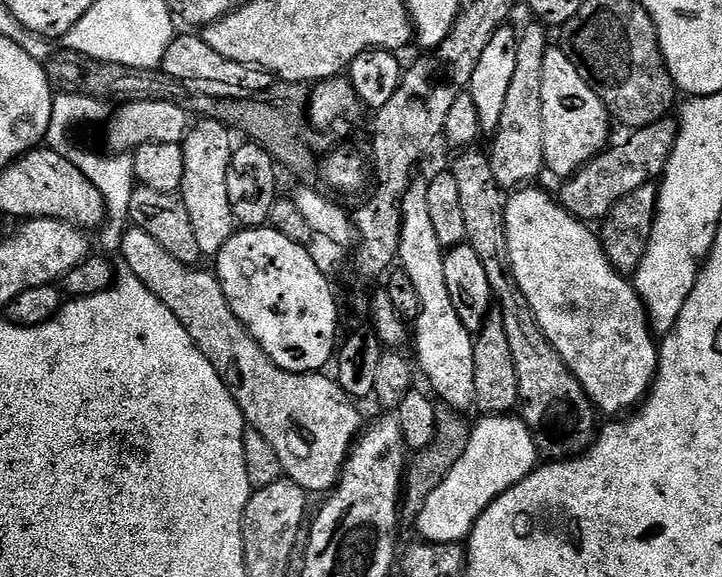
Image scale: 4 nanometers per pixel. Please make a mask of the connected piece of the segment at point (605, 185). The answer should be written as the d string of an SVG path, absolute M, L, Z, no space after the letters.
M665 118L645 128L635 129L629 135L632 137L621 144L613 143L561 183L564 185L560 188L559 207L581 222L603 221L604 217L610 214L612 207L622 202L622 198L626 198L626 194L634 194L634 190L638 190L643 184L651 184L663 177L672 147L676 144L677 131L677 121Z

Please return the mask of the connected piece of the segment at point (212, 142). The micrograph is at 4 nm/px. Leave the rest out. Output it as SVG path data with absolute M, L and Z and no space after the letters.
M197 119L188 129L182 141L184 149L184 177L179 199L184 199L182 211L190 229L195 251L208 258L215 257L222 250L234 231L230 202L226 194L226 174L234 151L233 133L218 122Z

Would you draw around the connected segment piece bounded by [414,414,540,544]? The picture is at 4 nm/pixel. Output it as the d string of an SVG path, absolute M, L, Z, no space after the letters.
M505 414L502 416L484 416L480 418L480 422L475 426L475 424L471 427L471 430L468 433L467 446L465 446L464 452L462 452L462 456L460 456L459 460L454 464L451 468L450 472L446 476L445 480L443 480L442 484L428 496L427 500L425 500L425 504L420 511L417 520L415 522L414 528L415 531L418 530L419 536L425 543L430 544L458 544L462 541L465 541L472 532L473 526L476 524L477 519L484 513L486 506L490 504L490 502L497 500L501 496L502 493L505 493L506 490L512 489L514 485L518 482L524 480L529 474L535 469L540 462L540 455L534 446L532 435L529 432L529 428L525 426L524 421L520 419L520 417Z

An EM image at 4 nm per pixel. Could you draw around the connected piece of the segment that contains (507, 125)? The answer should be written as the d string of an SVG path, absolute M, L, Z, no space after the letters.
M532 22L532 25L529 26L525 32L521 31L519 33L518 39L516 41L516 61L514 62L514 76L510 78L510 88L506 90L506 102L502 105L502 116L498 118L498 126L496 127L494 135L491 137L492 140L492 152L490 151L490 155L488 156L488 162L492 167L492 178L495 184L495 187L500 190L505 190L504 188L508 188L507 190L516 190L521 186L528 186L533 183L532 180L535 178L539 172L542 172L544 168L544 151L542 150L542 128L540 126L540 74L544 65L544 61L546 55L544 56L544 51L548 48L548 36L549 33L545 31L543 27L539 23Z

